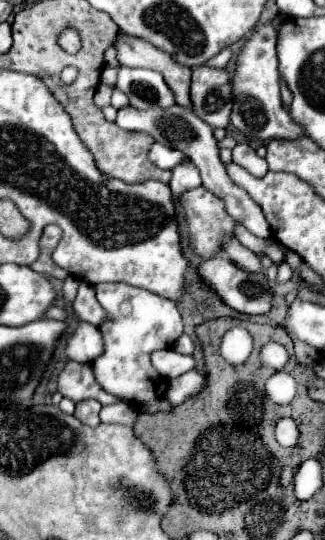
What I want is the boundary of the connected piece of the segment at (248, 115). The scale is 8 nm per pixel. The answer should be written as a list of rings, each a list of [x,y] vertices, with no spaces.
[[[272,24],[258,26],[254,36],[246,42],[238,56],[236,72],[234,72],[234,108],[232,108],[232,126],[246,134],[248,138],[258,138],[258,140],[298,140],[306,136],[306,130],[302,124],[298,124],[292,116],[290,110],[284,106],[280,98],[280,86],[278,86],[278,56],[276,56],[276,32]]]

